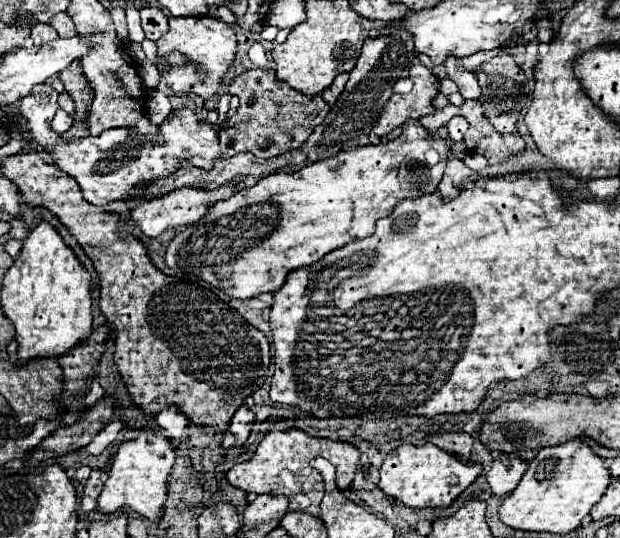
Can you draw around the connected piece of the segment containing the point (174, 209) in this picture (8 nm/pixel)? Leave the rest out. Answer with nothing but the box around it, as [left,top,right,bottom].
[131,176,243,238]

